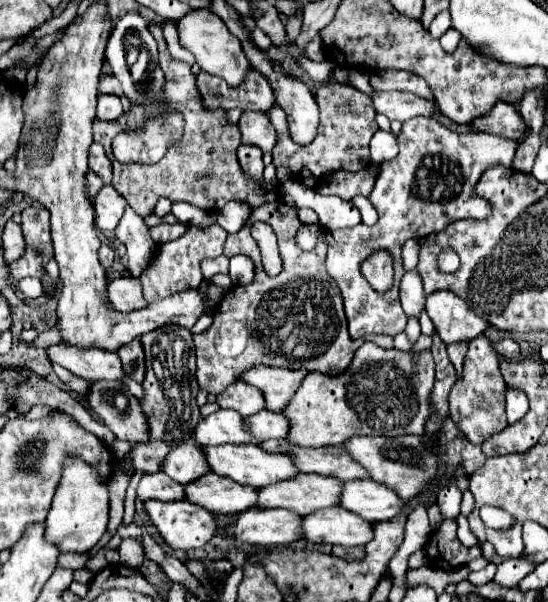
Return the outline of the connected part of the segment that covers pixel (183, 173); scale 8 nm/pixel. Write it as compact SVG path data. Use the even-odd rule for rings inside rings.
M151 25L149 27L151 35L155 37L159 45L159 63L165 73L165 99L167 99L167 109L177 111L183 115L185 129L183 137L173 143L165 157L157 161L155 165L139 165L139 163L119 163L113 153L111 153L111 141L117 135L117 121L93 121L93 139L101 143L107 151L107 157L113 163L113 187L127 199L127 203L133 207L133 211L141 217L147 217L153 213L153 207L159 197L167 197L171 201L187 201L199 209L207 211L219 211L223 209L225 203L231 199L235 201L245 201L253 209L265 203L265 193L261 183L251 181L247 177L235 157L235 149L241 145L239 141L239 129L237 125L229 125L225 119L225 111L209 111L203 107L199 91L195 87L195 75L191 73L191 67L187 63L173 61L167 43L163 39L161 27Z

